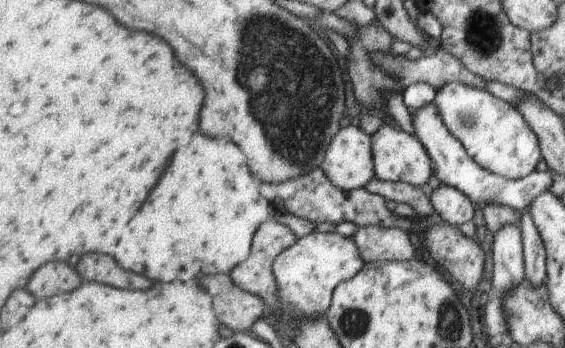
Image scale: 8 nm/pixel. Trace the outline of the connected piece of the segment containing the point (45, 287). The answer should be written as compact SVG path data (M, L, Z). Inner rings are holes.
M47 263L35 273L35 279L31 279L27 289L35 299L47 299L57 293L73 291L81 287L81 283L83 279L79 277L79 273L67 263Z

